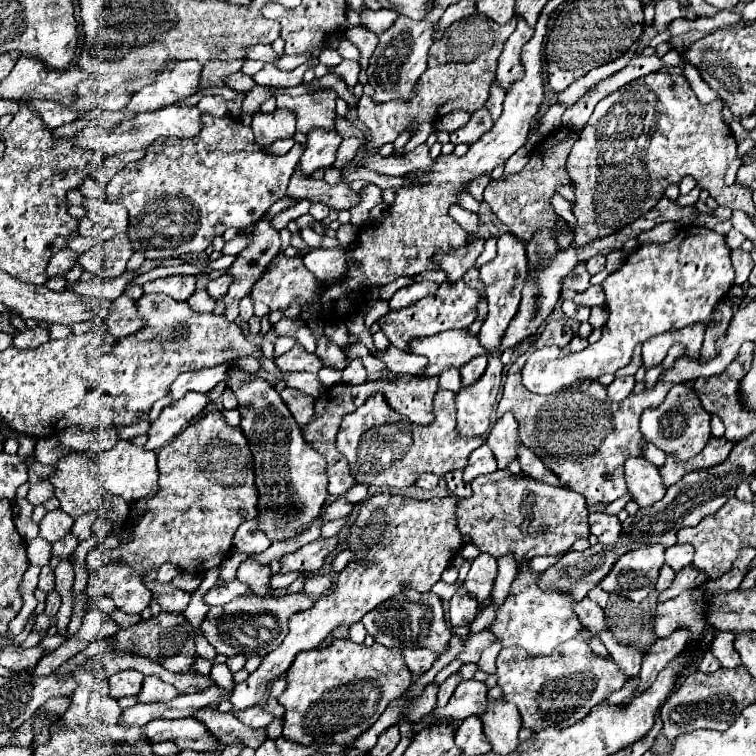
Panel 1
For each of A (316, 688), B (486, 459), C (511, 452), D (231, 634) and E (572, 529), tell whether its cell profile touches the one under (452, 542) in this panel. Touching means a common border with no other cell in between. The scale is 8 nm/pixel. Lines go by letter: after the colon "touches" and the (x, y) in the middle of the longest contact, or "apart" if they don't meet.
A: touches (300, 653)
B: apart
C: apart
D: touches (299, 612)
E: touches (456, 518)

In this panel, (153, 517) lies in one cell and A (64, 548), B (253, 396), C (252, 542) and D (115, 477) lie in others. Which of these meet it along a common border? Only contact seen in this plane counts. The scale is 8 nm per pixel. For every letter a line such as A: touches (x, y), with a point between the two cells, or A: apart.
A: apart
B: touches (253, 468)
C: touches (237, 529)
D: touches (158, 468)

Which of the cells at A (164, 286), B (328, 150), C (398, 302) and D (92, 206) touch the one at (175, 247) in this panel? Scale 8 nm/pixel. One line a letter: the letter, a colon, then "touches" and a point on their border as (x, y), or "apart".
A: apart
B: touches (301, 156)
C: apart
D: touches (125, 208)

